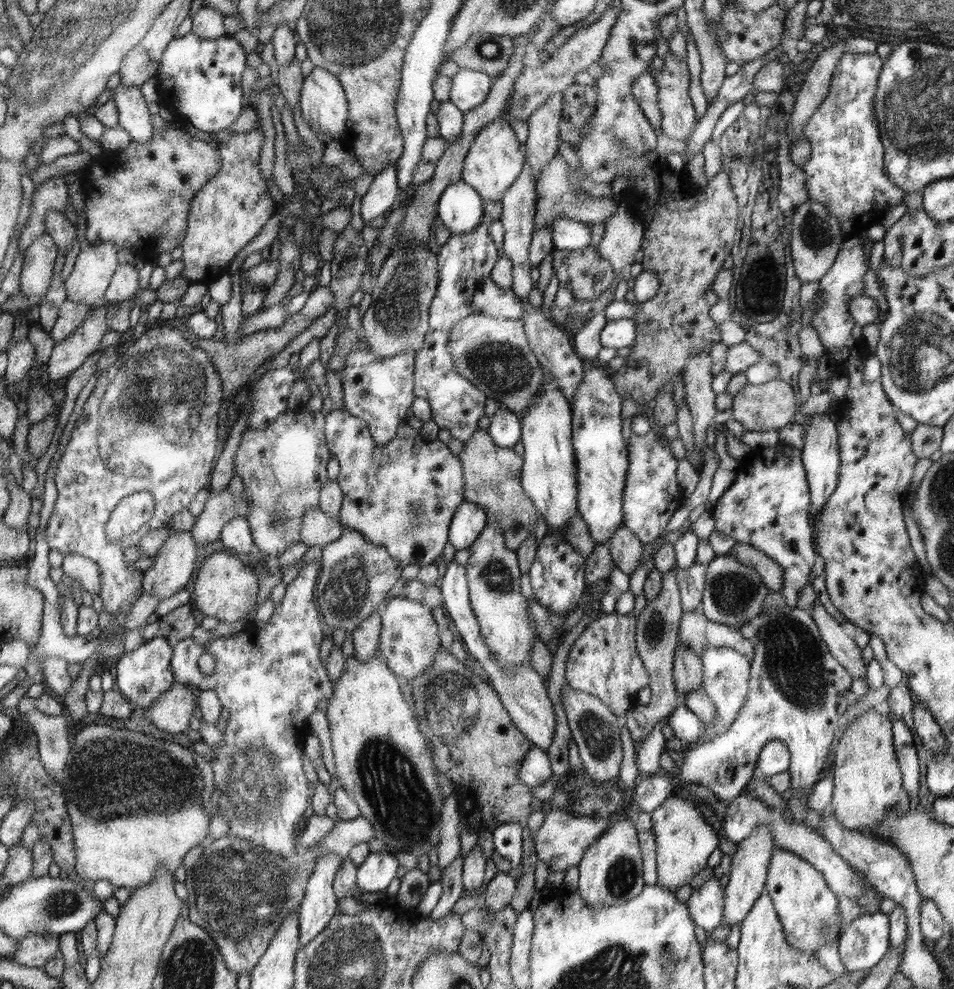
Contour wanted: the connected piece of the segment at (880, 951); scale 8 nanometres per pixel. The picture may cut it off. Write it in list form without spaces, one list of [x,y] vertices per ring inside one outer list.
[[[880,910],[874,914],[860,914],[843,927],[838,950],[846,972],[869,972],[891,951],[889,916]]]

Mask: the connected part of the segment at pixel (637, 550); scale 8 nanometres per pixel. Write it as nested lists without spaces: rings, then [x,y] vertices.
[[[623,526],[615,533],[615,536],[612,536],[607,545],[615,566],[631,576],[644,554],[644,545],[640,543],[640,539]]]

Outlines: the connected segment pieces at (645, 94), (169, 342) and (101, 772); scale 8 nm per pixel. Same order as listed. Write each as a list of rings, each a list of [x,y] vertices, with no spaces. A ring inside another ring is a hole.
[[[644,73],[634,82],[631,88],[635,99],[639,101],[644,114],[647,114],[648,121],[652,124],[652,129],[656,133],[661,132],[662,116],[660,116],[660,107],[658,106],[658,85],[655,78],[650,73]]]
[[[156,327],[149,328],[145,331],[139,339],[128,347],[126,353],[120,354],[116,363],[106,370],[103,370],[100,379],[97,379],[95,387],[90,396],[82,406],[82,414],[76,420],[72,432],[70,432],[70,439],[62,458],[58,461],[58,468],[56,468],[55,482],[58,489],[58,497],[53,509],[53,513],[48,521],[46,539],[48,539],[48,547],[52,550],[61,552],[62,555],[66,554],[79,554],[85,556],[99,564],[101,570],[101,590],[100,598],[103,602],[103,611],[114,615],[120,612],[120,609],[128,603],[135,603],[139,598],[141,586],[144,582],[144,571],[139,571],[132,567],[132,560],[128,560],[127,548],[138,545],[142,538],[146,537],[154,530],[167,527],[168,521],[174,516],[180,516],[180,512],[184,512],[185,508],[192,508],[192,500],[196,500],[196,496],[200,496],[200,492],[204,489],[209,490],[209,485],[212,484],[212,472],[215,471],[216,464],[219,462],[220,456],[223,455],[225,443],[220,443],[220,412],[224,412],[224,388],[222,388],[222,378],[220,372],[215,367],[213,360],[207,352],[201,348],[194,346],[188,342],[182,335],[178,328],[169,327]],[[138,492],[150,492],[154,499],[157,500],[156,510],[154,515],[148,523],[144,524],[142,529],[134,532],[134,534],[110,543],[106,539],[106,524],[110,519],[110,515],[115,510],[115,507],[120,503],[122,498],[131,496]]]
[[[90,720],[90,725],[79,727],[73,734],[70,746],[70,755],[67,760],[66,769],[62,772],[61,781],[63,782],[63,792],[67,799],[67,812],[70,814],[69,821],[72,825],[73,839],[76,851],[75,871],[83,879],[88,880],[109,880],[114,888],[124,886],[124,888],[133,890],[150,884],[155,875],[159,874],[160,864],[174,874],[174,871],[182,864],[184,854],[188,854],[192,848],[196,848],[198,844],[202,844],[208,838],[208,826],[210,826],[210,812],[204,810],[200,794],[203,790],[202,775],[196,770],[196,758],[194,754],[184,748],[182,744],[176,742],[164,742],[164,740],[156,740],[151,735],[141,733],[134,726],[126,726],[125,729],[113,729],[108,725],[97,724]]]

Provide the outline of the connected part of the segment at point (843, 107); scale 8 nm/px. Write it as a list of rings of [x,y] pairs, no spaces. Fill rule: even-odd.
[[[846,53],[840,58],[831,78],[829,95],[816,109],[802,134],[811,144],[808,163],[802,167],[806,175],[806,190],[809,200],[823,204],[839,220],[846,237],[861,236],[872,225],[881,224],[884,214],[902,204],[902,188],[890,179],[885,171],[885,147],[879,118],[874,117],[873,100],[884,60],[877,53]]]

